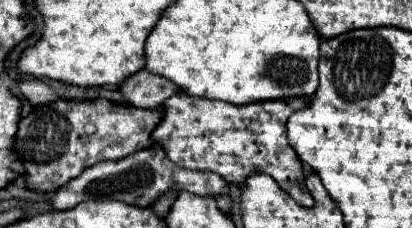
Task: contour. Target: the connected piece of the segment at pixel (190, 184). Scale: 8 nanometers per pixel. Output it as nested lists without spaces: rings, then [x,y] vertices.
[[[151,145],[123,161],[101,161],[91,169],[85,169],[75,181],[59,187],[53,193],[53,209],[73,209],[81,201],[123,201],[137,207],[149,207],[159,195],[177,187],[179,191],[191,191],[195,195],[225,195],[227,183],[223,177],[211,171],[193,171],[177,167],[173,161],[167,161],[167,155],[159,145]]]

